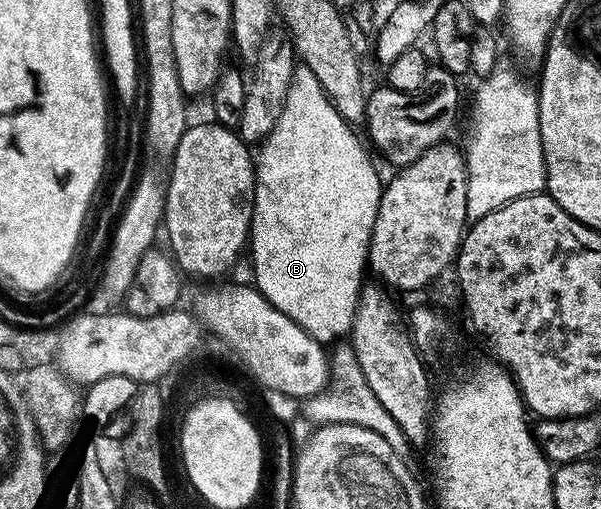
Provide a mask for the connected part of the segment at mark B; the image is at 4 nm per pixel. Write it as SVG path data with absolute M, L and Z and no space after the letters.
M297 100L290 101L277 128L255 158L257 195L251 231L253 270L257 273L255 286L272 306L295 320L295 324L304 328L314 340L333 344L353 333L353 321L357 319L357 305L369 265L369 245L381 207L383 178L381 182L365 151L366 143L363 138L361 143L357 135L360 133L348 126L331 105L301 110Z

